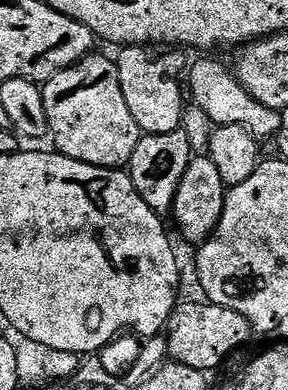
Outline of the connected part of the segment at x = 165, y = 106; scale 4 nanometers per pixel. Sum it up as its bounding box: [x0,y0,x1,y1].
[116,44,184,136]

